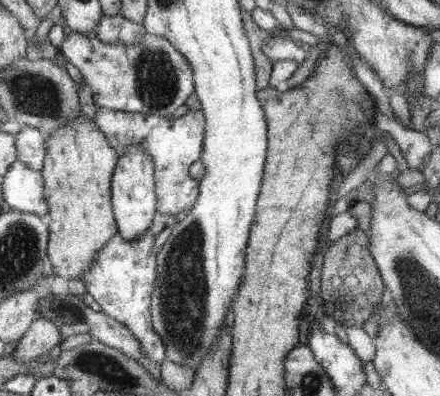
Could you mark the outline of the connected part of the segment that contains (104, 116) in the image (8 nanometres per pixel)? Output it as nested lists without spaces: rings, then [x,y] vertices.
[[[106,107],[95,108],[96,126],[104,132],[108,142],[120,153],[132,145],[142,145],[156,164],[155,193],[157,211],[176,216],[192,210],[200,197],[200,181],[189,175],[192,163],[203,153],[204,129],[207,125],[202,110],[188,110],[183,117],[164,118],[142,113],[115,111]]]

